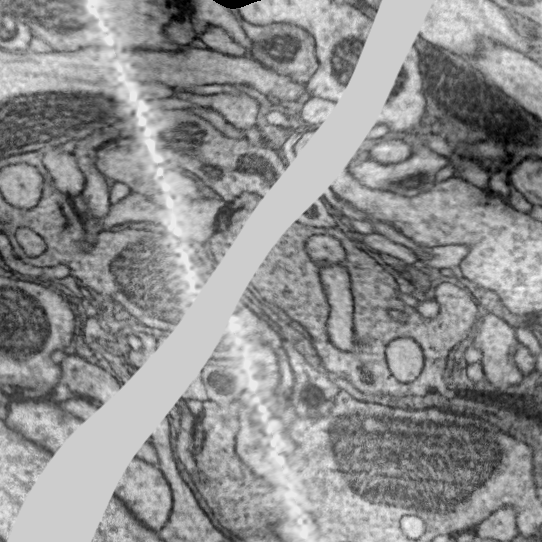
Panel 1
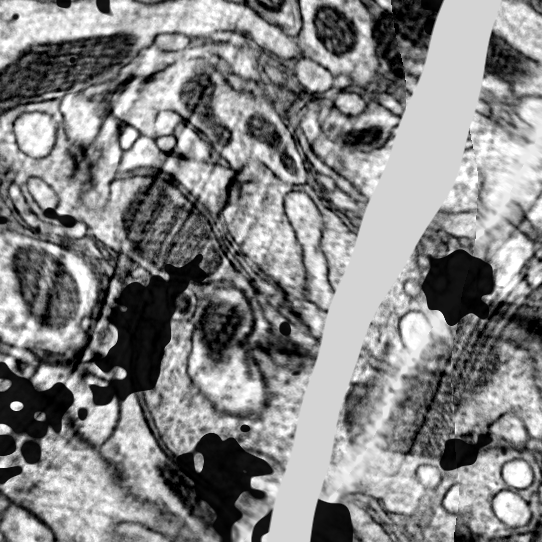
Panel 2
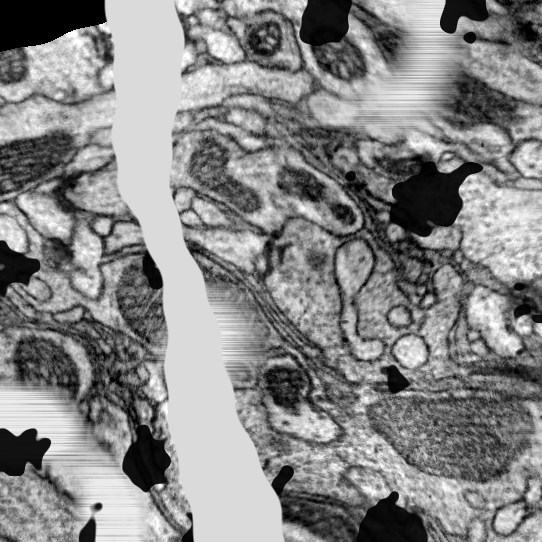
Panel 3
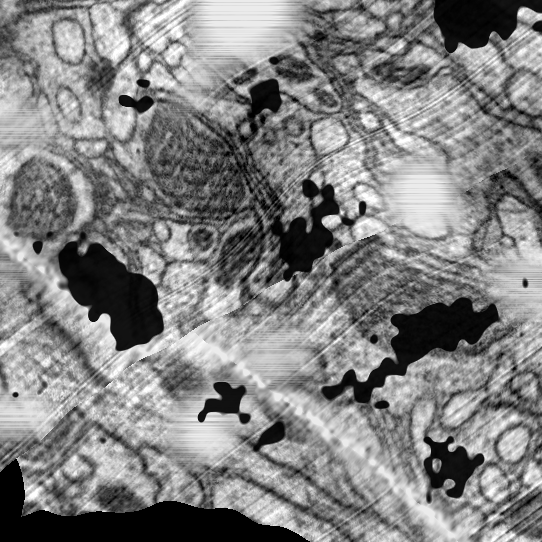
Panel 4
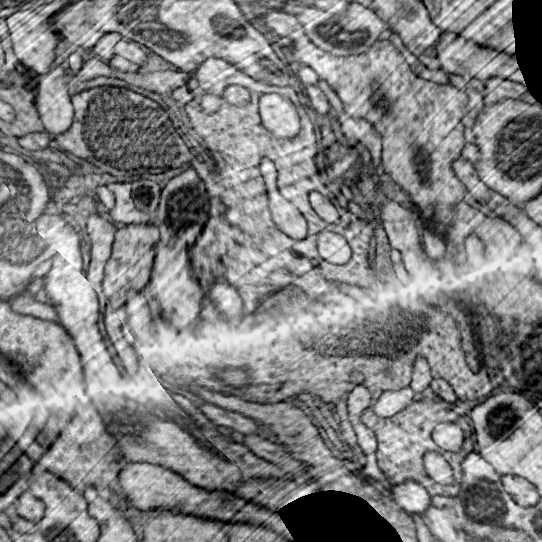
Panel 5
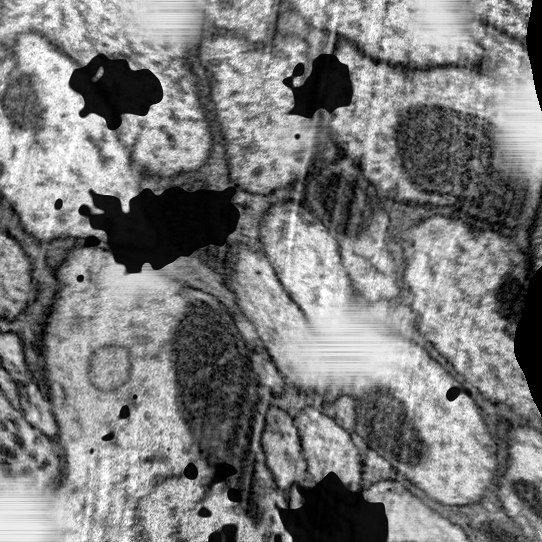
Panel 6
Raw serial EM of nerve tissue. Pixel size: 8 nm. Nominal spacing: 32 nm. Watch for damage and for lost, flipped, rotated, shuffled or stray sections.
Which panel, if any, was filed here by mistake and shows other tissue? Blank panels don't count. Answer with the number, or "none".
6

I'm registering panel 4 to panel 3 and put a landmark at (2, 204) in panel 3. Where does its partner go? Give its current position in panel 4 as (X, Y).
(78, 9)

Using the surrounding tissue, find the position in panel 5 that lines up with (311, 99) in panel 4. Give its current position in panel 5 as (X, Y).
(253, 65)

